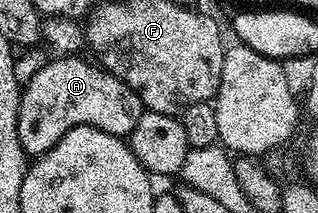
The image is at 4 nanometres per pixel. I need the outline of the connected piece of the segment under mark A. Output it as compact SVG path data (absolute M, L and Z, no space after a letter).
M64 54L55 58L49 59L21 91L16 129L25 155L35 158L48 152L65 133L79 125L90 125L121 138L131 135L145 111L138 94L117 76L82 60L79 55Z

